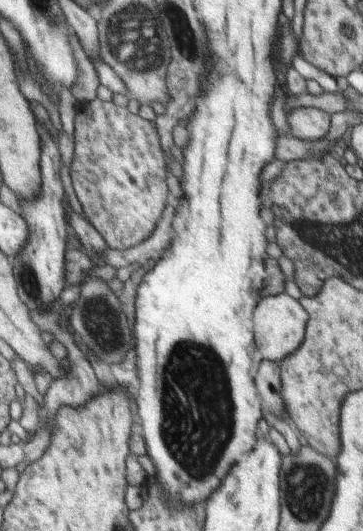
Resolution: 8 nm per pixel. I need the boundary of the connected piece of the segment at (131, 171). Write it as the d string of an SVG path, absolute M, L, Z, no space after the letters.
M94 98L83 103L82 110L78 111L74 154L74 160L70 164L72 183L85 219L102 236L110 249L126 251L140 245L154 231L158 223L156 219L160 217L166 201L164 159L154 127L138 114L132 115L126 108Z

